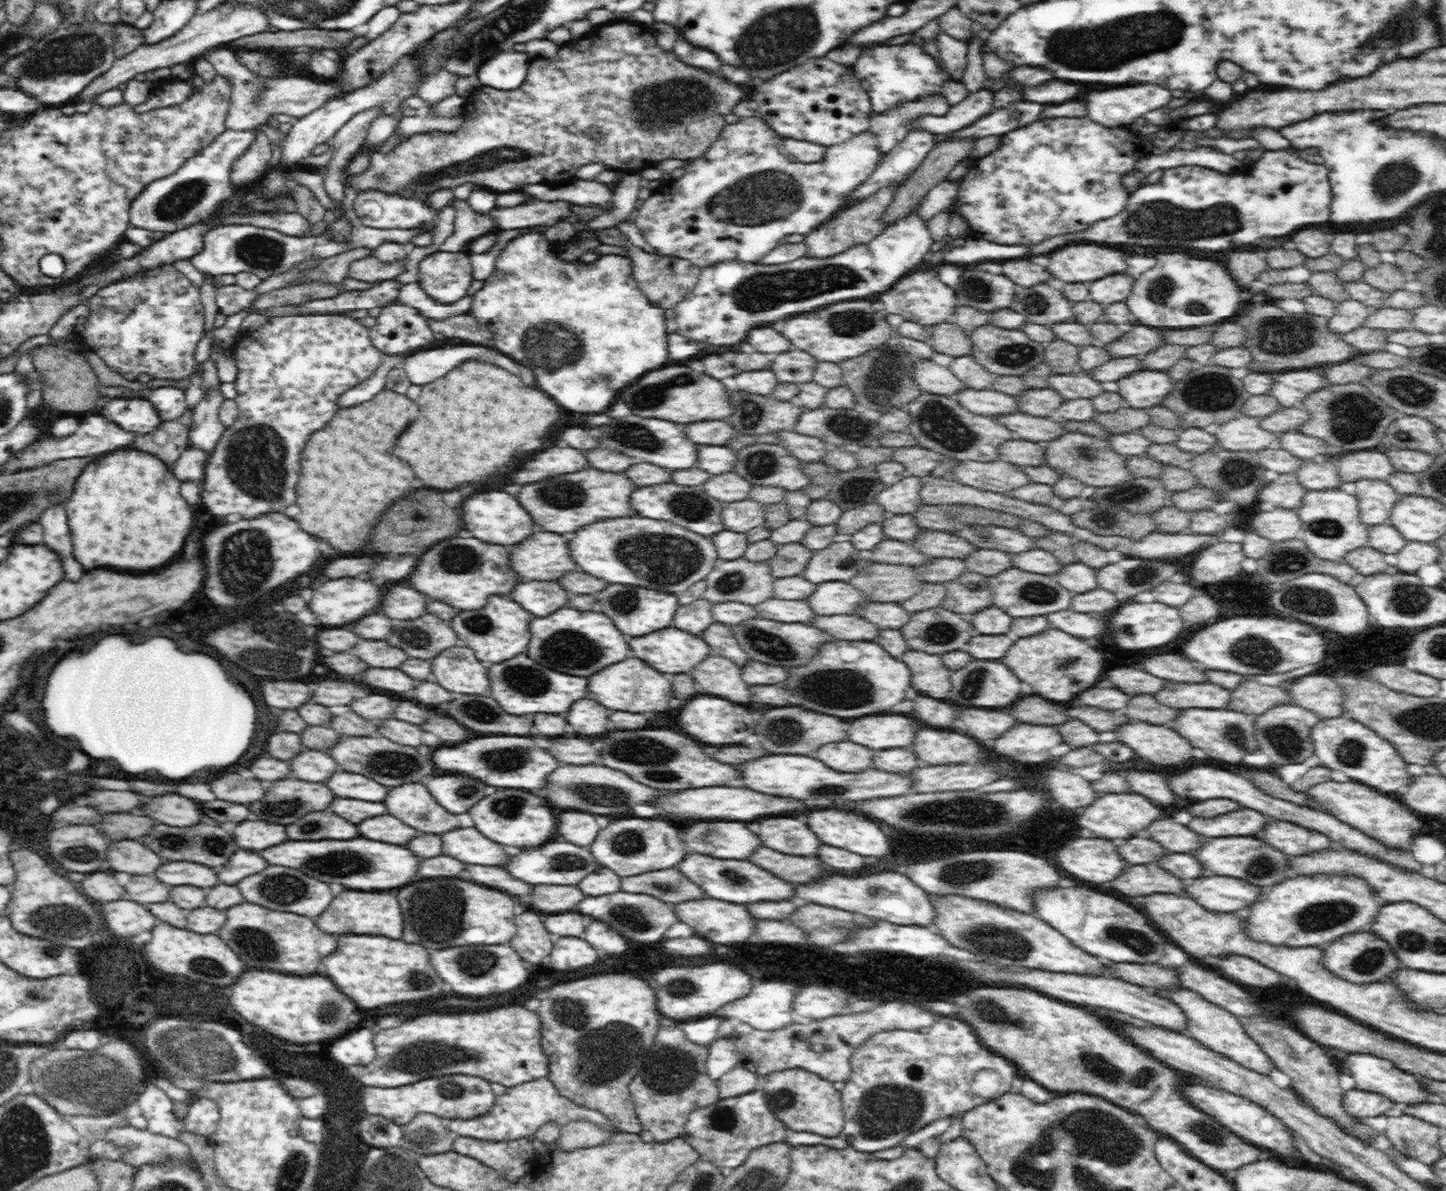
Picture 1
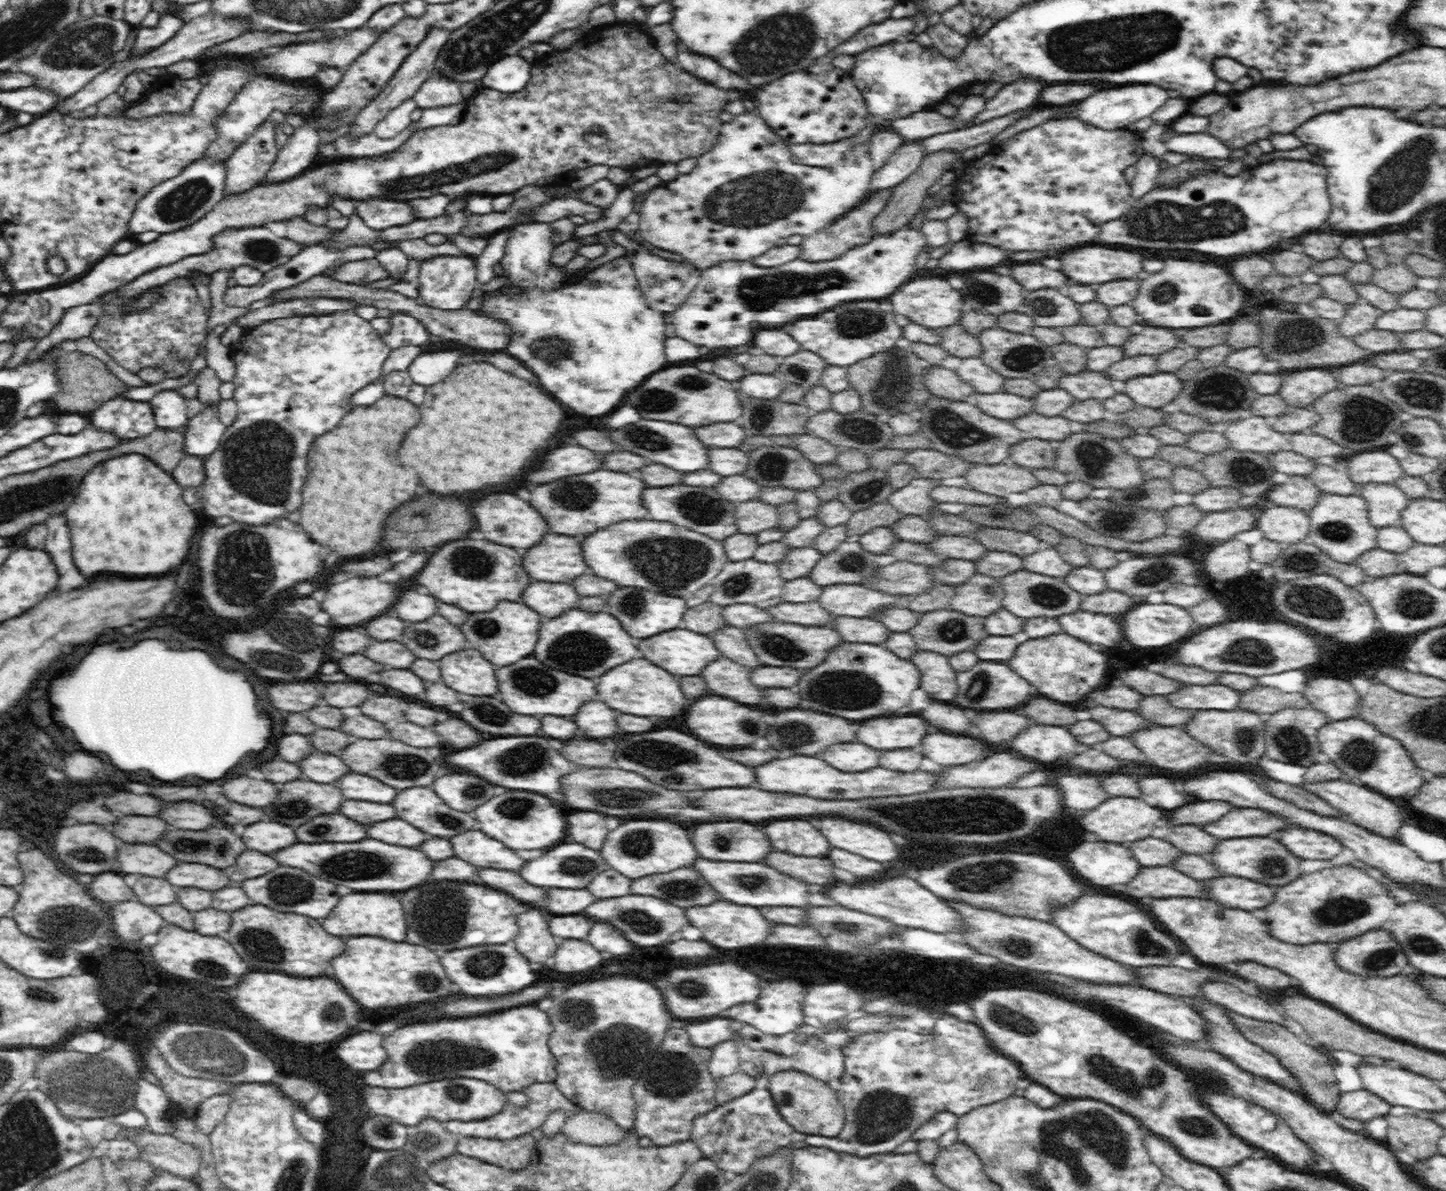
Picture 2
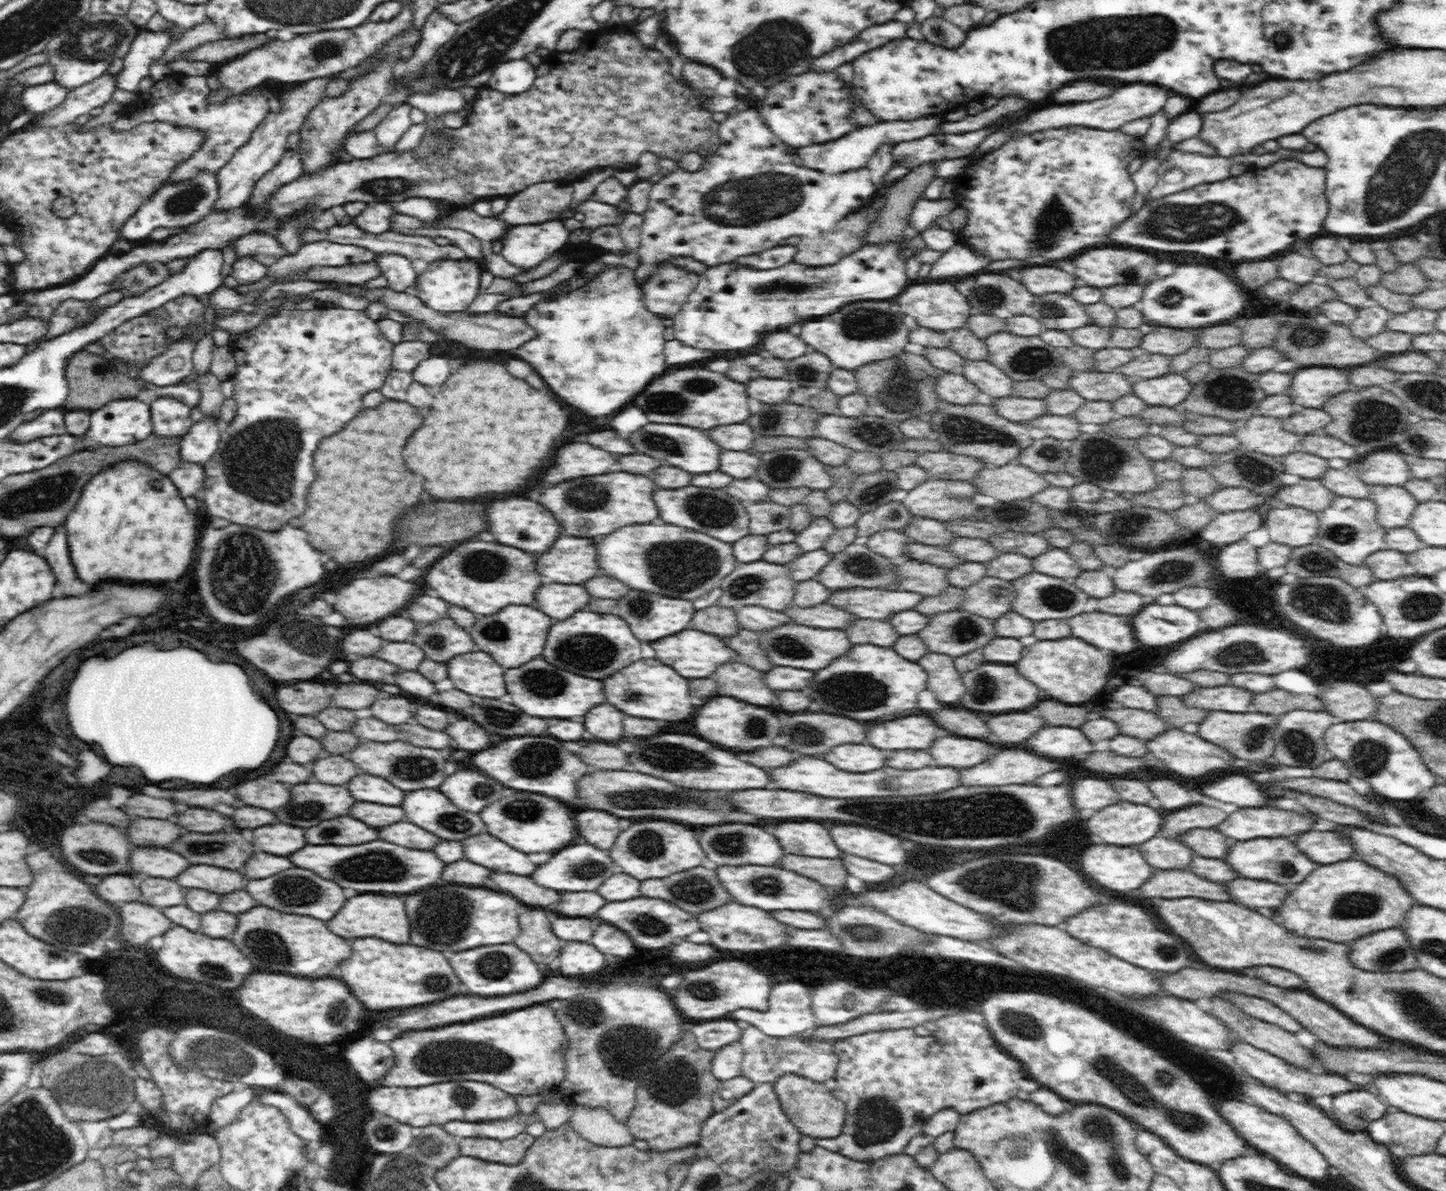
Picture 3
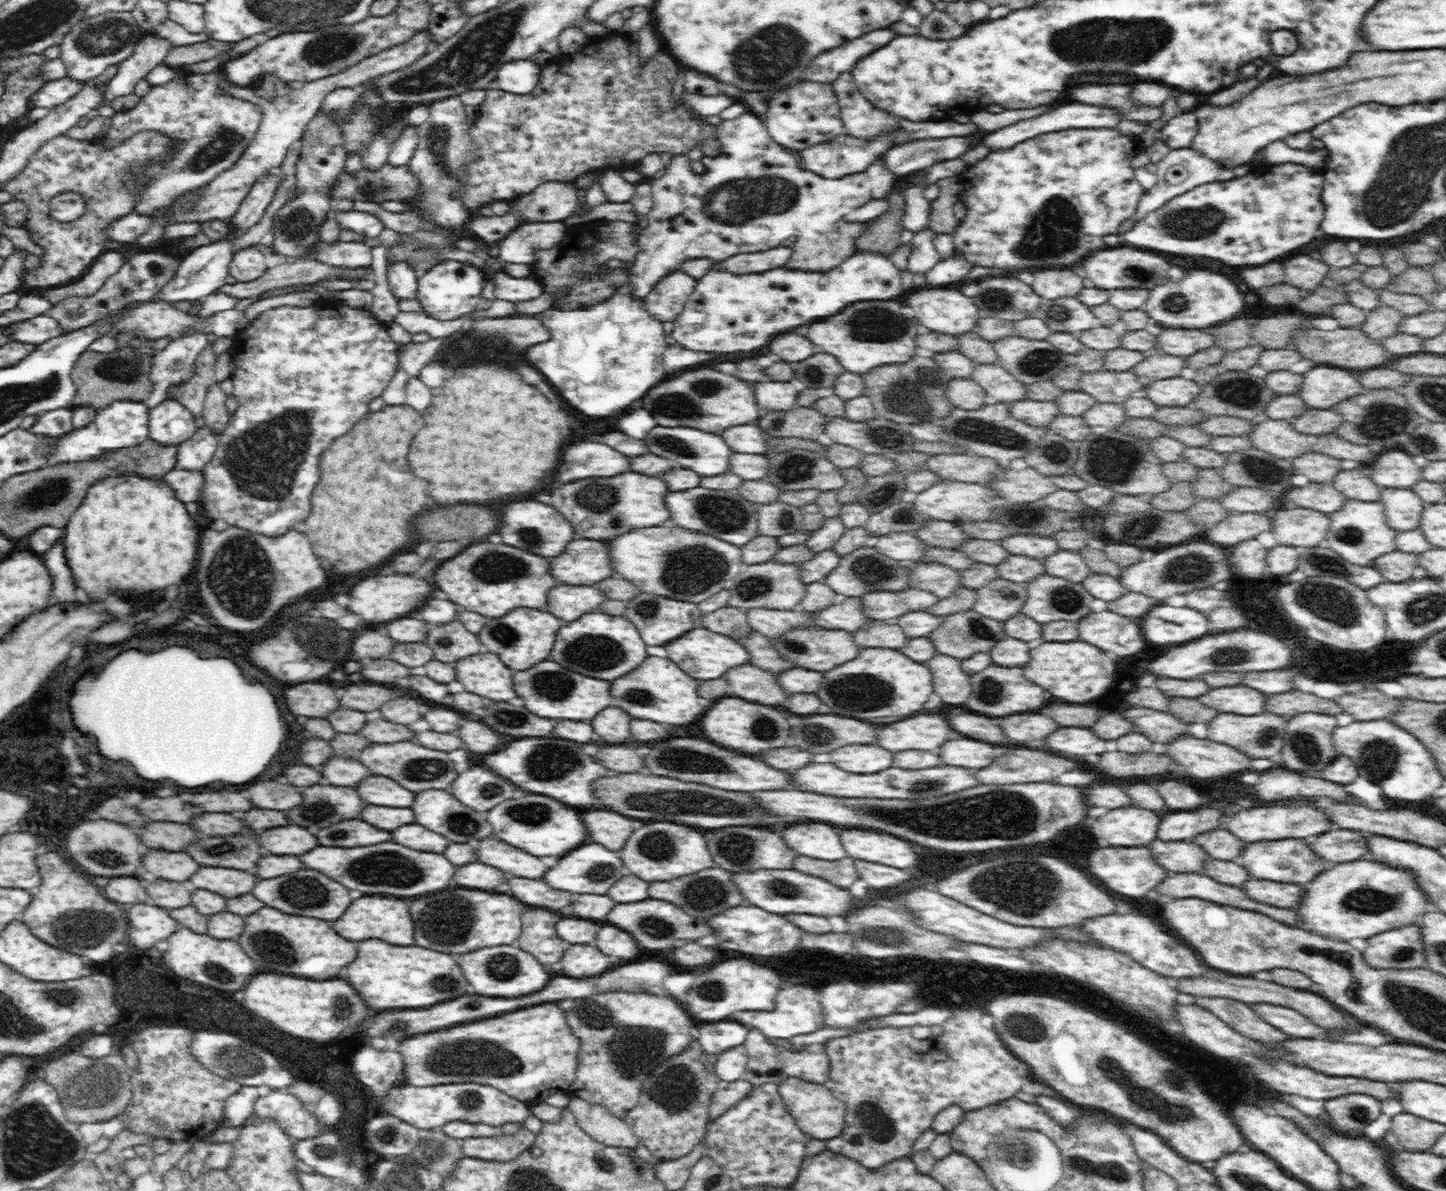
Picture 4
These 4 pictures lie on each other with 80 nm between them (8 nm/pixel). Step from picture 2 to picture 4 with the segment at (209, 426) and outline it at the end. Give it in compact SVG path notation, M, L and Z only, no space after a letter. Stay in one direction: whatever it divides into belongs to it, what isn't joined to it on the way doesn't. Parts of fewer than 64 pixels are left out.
M207 426L196 430L196 434L182 442L176 453L176 469L188 472L203 472L216 452L218 436L214 436Z

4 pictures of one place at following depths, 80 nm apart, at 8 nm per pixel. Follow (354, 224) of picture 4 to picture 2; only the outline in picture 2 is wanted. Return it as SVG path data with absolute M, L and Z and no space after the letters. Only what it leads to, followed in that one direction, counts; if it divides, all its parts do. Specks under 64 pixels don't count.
M366 198L356 200L356 213L374 230L386 230L391 226L406 226L420 218L408 200Z

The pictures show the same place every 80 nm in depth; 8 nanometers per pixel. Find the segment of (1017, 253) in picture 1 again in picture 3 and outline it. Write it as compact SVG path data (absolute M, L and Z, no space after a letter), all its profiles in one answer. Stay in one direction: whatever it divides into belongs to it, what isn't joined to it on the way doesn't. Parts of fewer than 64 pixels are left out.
M954 244L933 263L929 279L949 282L954 278L961 280L963 277L984 272L990 262L992 259L988 259L986 253L978 253L965 244Z

